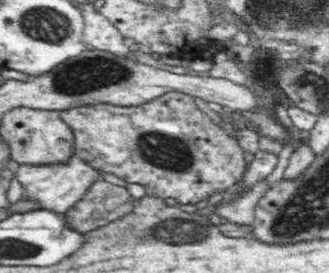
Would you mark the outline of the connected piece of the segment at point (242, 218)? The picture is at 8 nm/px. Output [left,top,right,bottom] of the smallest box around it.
[213,180,270,225]

